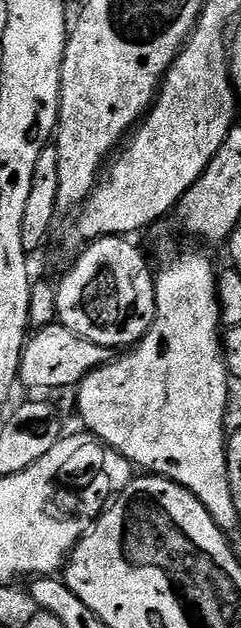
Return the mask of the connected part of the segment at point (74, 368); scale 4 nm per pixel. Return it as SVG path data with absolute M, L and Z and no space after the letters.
M55 321L46 327L37 328L27 338L18 377L23 388L35 387L38 390L35 392L38 393L62 391L65 387L74 389L84 381L84 377L88 377L88 373L92 373L97 367L103 367L111 358L111 348L96 345L96 341L88 341L88 337L80 337L63 323Z

